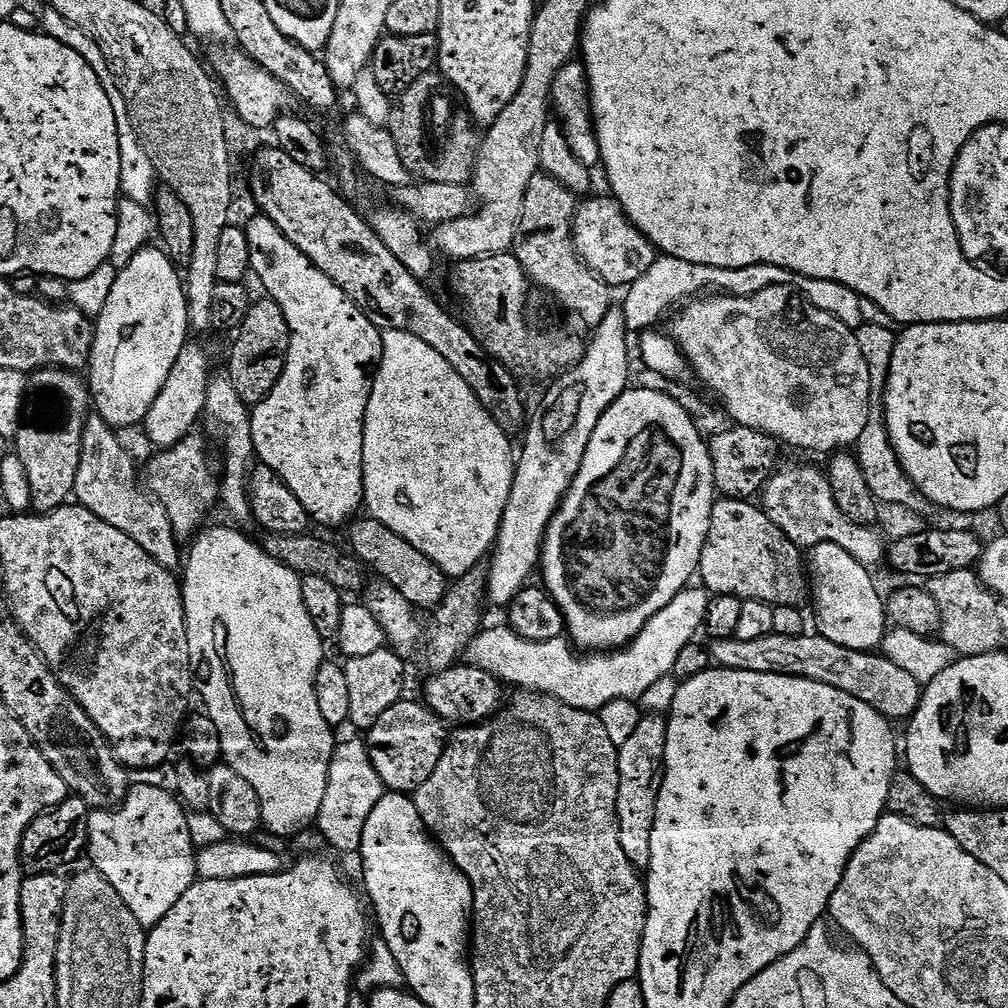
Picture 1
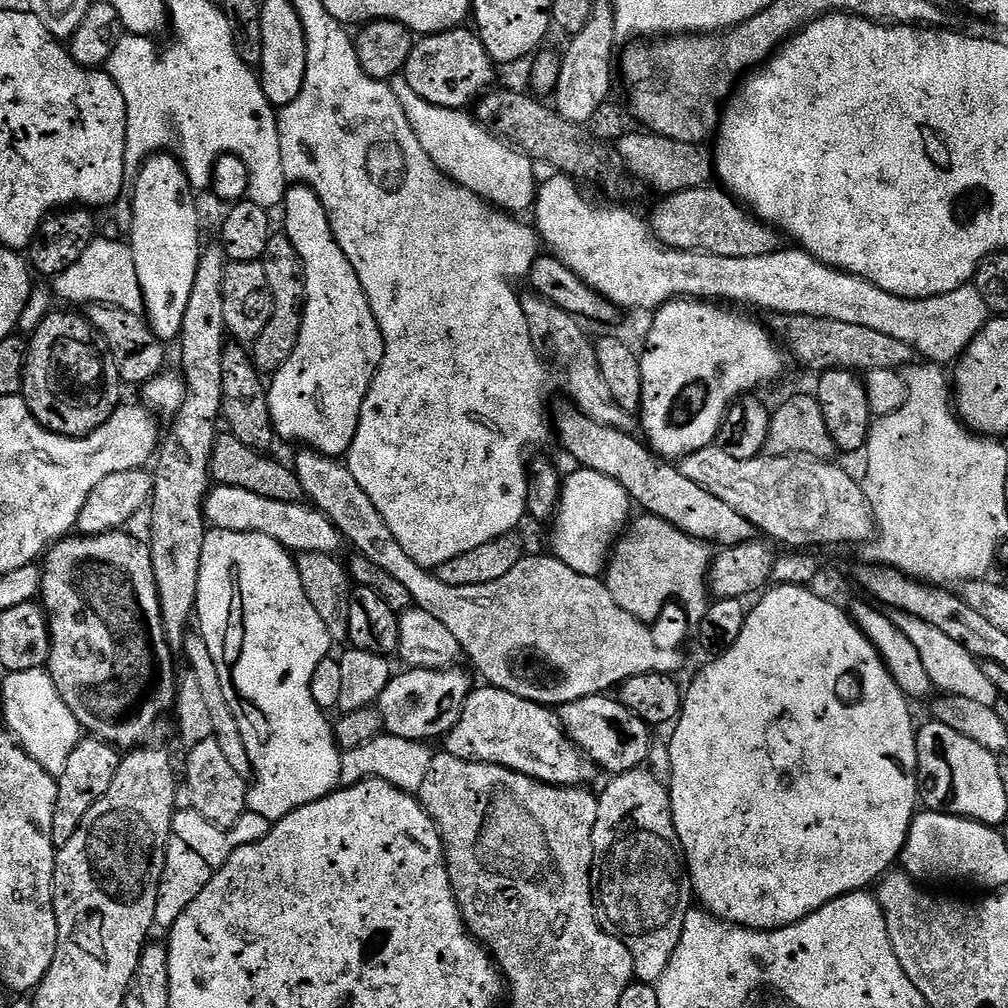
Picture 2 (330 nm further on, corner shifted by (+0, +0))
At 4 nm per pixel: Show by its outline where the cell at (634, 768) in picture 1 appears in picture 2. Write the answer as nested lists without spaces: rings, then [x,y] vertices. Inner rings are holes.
[[[647,767],[635,768],[629,772],[622,772],[611,777],[612,780],[599,793],[598,822],[594,822],[594,862],[592,863],[592,883],[594,885],[594,899],[600,923],[612,935],[617,936],[630,950],[634,958],[635,979],[641,984],[657,985],[662,974],[666,974],[666,966],[670,966],[670,958],[674,958],[674,950],[678,950],[678,938],[682,938],[682,926],[686,926],[686,914],[694,906],[692,880],[688,877],[688,864],[684,861],[684,847],[678,838],[678,830],[674,830],[674,814],[672,813],[672,793],[669,785],[658,782],[654,774]]]

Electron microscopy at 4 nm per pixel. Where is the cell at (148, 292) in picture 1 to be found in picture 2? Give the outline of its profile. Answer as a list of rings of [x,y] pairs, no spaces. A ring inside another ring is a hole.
[[[157,154],[135,173],[136,189],[130,192],[132,202],[132,264],[136,267],[136,280],[140,283],[139,295],[144,301],[143,315],[152,332],[165,342],[175,341],[182,330],[182,318],[186,318],[186,302],[190,302],[190,286],[194,286],[194,274],[198,270],[200,244],[200,216],[196,213],[194,189],[188,181],[188,173],[179,159]]]

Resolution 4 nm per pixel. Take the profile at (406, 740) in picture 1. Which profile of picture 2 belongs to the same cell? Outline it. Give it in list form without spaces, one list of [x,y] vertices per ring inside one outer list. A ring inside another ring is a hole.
[[[473,687],[458,722],[449,730],[448,735],[443,737],[443,751],[450,753],[454,758],[462,758],[466,762],[497,764],[559,788],[579,788],[591,785],[591,780],[598,775],[596,763],[589,760],[577,748],[576,743],[565,734],[564,728],[560,725],[559,715],[549,705],[518,698],[518,694],[510,694],[501,688],[483,687]]]

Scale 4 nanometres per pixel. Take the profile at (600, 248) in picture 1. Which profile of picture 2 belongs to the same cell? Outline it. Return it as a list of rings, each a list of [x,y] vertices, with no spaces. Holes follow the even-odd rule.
[[[723,187],[687,188],[665,195],[661,200],[664,201],[650,215],[650,227],[657,240],[661,240],[668,248],[676,248],[679,252],[709,252],[711,256],[722,258],[762,258],[762,254],[770,254],[781,247],[781,233],[773,225],[765,224],[753,216],[749,209]]]

